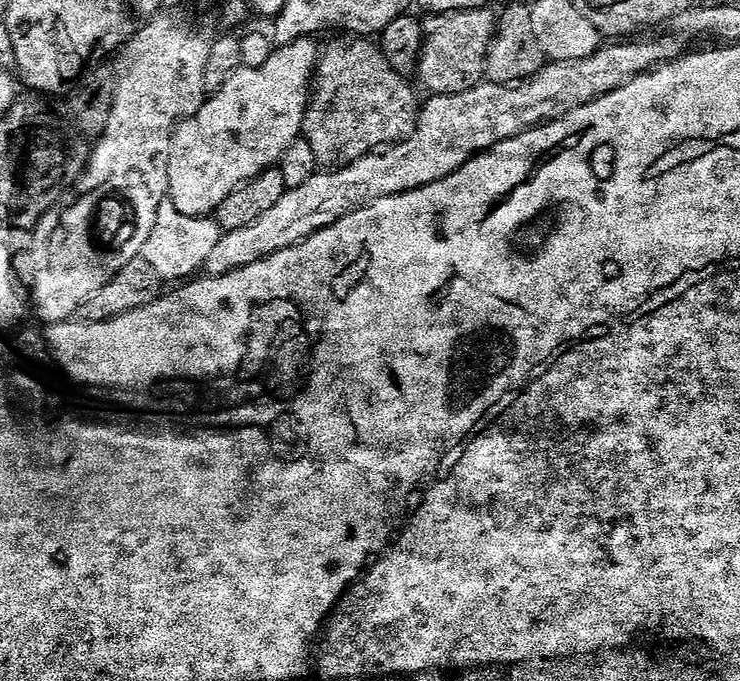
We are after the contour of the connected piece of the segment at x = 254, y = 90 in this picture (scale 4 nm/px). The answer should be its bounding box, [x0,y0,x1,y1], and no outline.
[168,39,318,217]

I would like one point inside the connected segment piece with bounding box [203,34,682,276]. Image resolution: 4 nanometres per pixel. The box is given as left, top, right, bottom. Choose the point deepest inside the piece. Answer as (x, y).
(452, 129)

